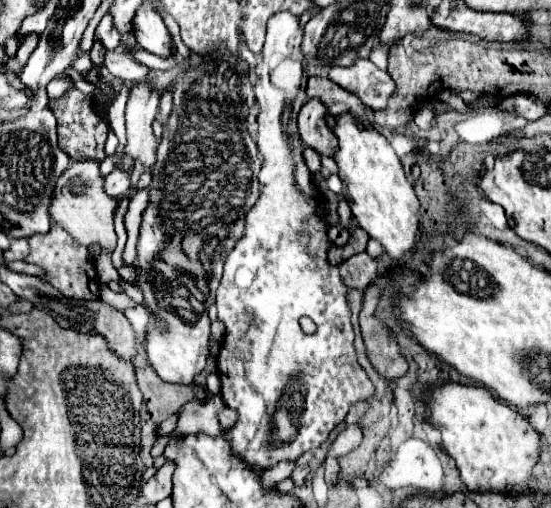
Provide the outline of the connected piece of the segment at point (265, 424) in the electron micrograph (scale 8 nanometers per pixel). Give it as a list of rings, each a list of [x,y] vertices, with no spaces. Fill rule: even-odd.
[[[278,11],[270,17],[268,21],[268,31],[266,31],[266,41],[264,41],[264,49],[262,49],[262,61],[256,65],[254,73],[258,75],[256,85],[254,85],[254,93],[256,93],[256,101],[260,103],[260,115],[258,115],[258,149],[264,157],[264,165],[260,171],[260,199],[254,205],[254,209],[248,213],[246,217],[246,231],[242,235],[242,239],[236,243],[236,247],[230,251],[230,255],[224,261],[224,275],[220,281],[220,287],[216,291],[216,305],[218,305],[218,319],[224,323],[226,333],[224,333],[224,343],[218,355],[218,375],[222,379],[222,401],[226,407],[236,409],[238,411],[238,419],[234,423],[234,427],[224,431],[224,439],[230,443],[230,449],[234,453],[234,457],[242,459],[250,469],[254,471],[266,471],[272,469],[274,465],[278,465],[280,461],[296,461],[302,453],[312,451],[314,447],[318,447],[324,439],[328,439],[330,431],[344,421],[348,409],[360,401],[366,401],[368,397],[374,395],[374,385],[368,379],[368,375],[364,373],[364,369],[360,367],[360,363],[356,361],[356,351],[354,351],[354,329],[350,323],[350,305],[346,301],[346,285],[340,279],[340,267],[334,267],[328,263],[326,255],[330,249],[330,241],[328,241],[328,225],[322,221],[324,219],[324,211],[320,207],[322,203],[322,195],[320,191],[314,187],[312,173],[308,171],[304,159],[302,159],[302,141],[296,129],[296,115],[302,107],[302,101],[294,101],[300,87],[302,87],[302,51],[300,51],[300,43],[302,43],[302,27],[300,27],[300,19],[296,15],[290,15],[290,11]],[[300,317],[310,317],[316,325],[318,331],[314,335],[306,335],[298,323]]]

